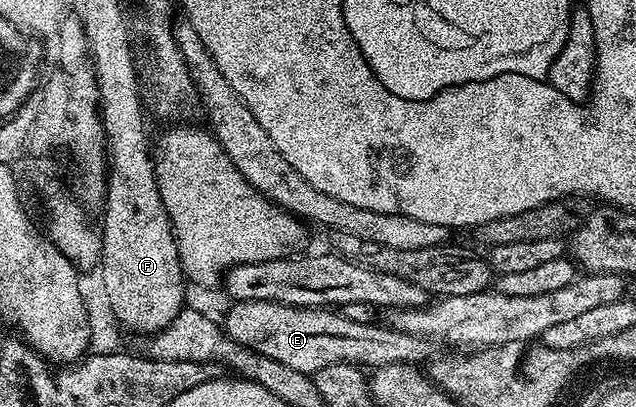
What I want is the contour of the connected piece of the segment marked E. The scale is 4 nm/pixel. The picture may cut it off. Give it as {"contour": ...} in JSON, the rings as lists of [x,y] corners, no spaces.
{"contour":[[[255,299],[254,301],[236,301],[231,304],[232,308],[229,309],[228,312],[225,313],[224,319],[222,318],[222,326],[224,328],[224,333],[227,338],[234,340],[238,345],[242,345],[246,349],[250,349],[251,351],[255,351],[257,355],[265,355],[266,357],[270,357],[274,361],[278,361],[282,365],[286,365],[290,369],[298,369],[299,372],[302,372],[304,375],[313,376],[317,372],[321,371],[328,365],[338,364],[338,363],[355,363],[360,367],[367,367],[368,365],[370,369],[375,369],[378,367],[382,367],[387,365],[388,363],[395,362],[407,362],[409,364],[417,364],[421,362],[420,358],[420,347],[416,347],[418,342],[420,341],[417,338],[411,338],[411,336],[402,334],[395,329],[391,329],[389,327],[380,327],[378,323],[362,323],[362,322],[354,322],[350,321],[346,318],[342,313],[336,312],[332,309],[327,308],[310,308],[310,307],[288,307],[284,303],[267,303],[266,301],[258,301]]]}

